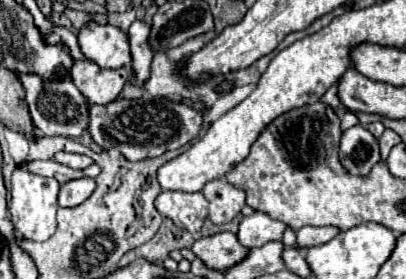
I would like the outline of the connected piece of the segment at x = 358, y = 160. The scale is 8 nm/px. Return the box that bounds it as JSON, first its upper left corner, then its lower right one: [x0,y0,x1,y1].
[339,125,381,175]

